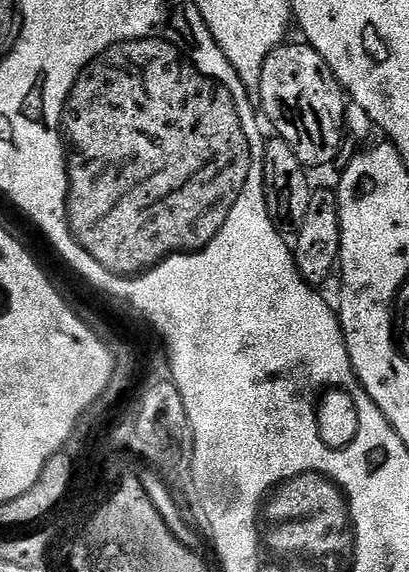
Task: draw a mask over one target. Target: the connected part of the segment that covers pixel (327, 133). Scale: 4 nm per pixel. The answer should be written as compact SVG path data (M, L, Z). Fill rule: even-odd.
M306 43L291 44L279 45L265 59L257 96L263 104L264 115L275 128L274 132L293 147L293 155L297 155L302 165L330 166L339 148L345 144L343 112L348 102L342 85L325 59L321 59L321 55L317 55L317 51Z

